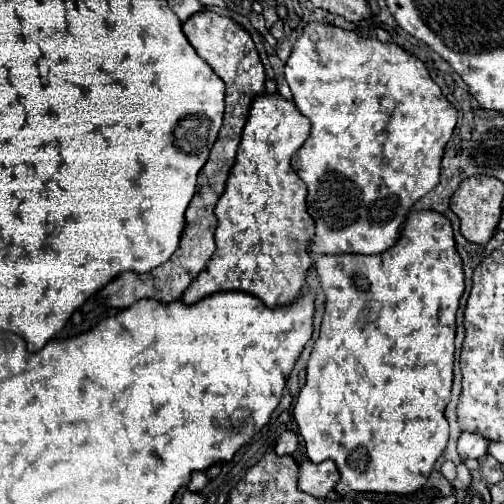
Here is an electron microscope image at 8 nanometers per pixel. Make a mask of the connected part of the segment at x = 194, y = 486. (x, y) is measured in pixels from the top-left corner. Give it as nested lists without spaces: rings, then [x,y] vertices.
[[[193,472],[191,474],[191,482],[187,484],[187,490],[193,490],[193,492],[201,492],[205,486],[207,486],[209,478],[205,472]]]

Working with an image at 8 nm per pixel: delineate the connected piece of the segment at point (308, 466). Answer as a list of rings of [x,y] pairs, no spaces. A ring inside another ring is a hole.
[[[305,460],[299,464],[297,488],[305,494],[311,494],[315,498],[325,498],[335,488],[337,480],[339,480],[339,472],[333,460],[325,460],[319,464]]]

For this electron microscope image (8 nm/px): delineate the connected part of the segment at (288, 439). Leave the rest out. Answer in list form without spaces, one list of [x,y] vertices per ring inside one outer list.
[[[283,432],[275,450],[279,456],[285,456],[285,454],[291,456],[297,450],[297,434],[295,432]]]

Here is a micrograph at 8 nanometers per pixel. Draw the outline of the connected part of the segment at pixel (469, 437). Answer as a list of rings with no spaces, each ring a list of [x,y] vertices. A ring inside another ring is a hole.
[[[461,432],[457,440],[457,452],[463,460],[485,456],[487,446],[489,446],[489,440],[477,432]]]

